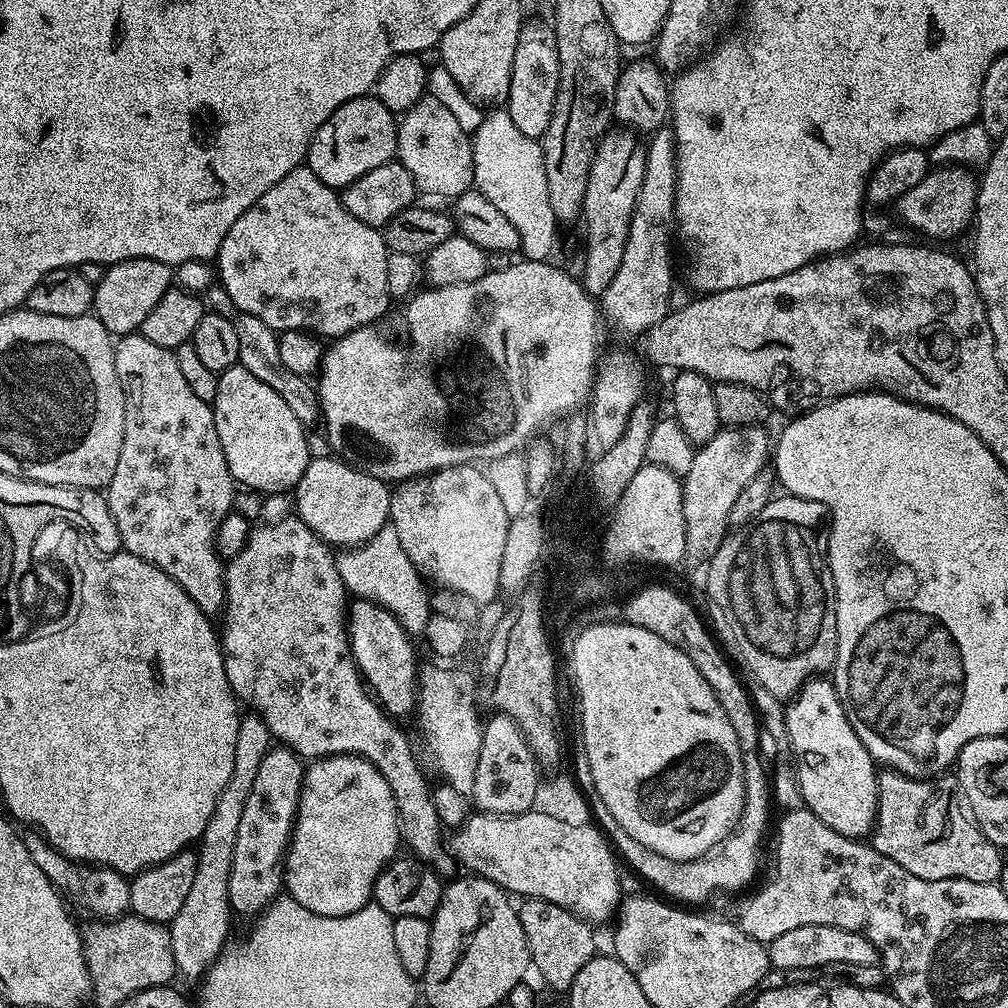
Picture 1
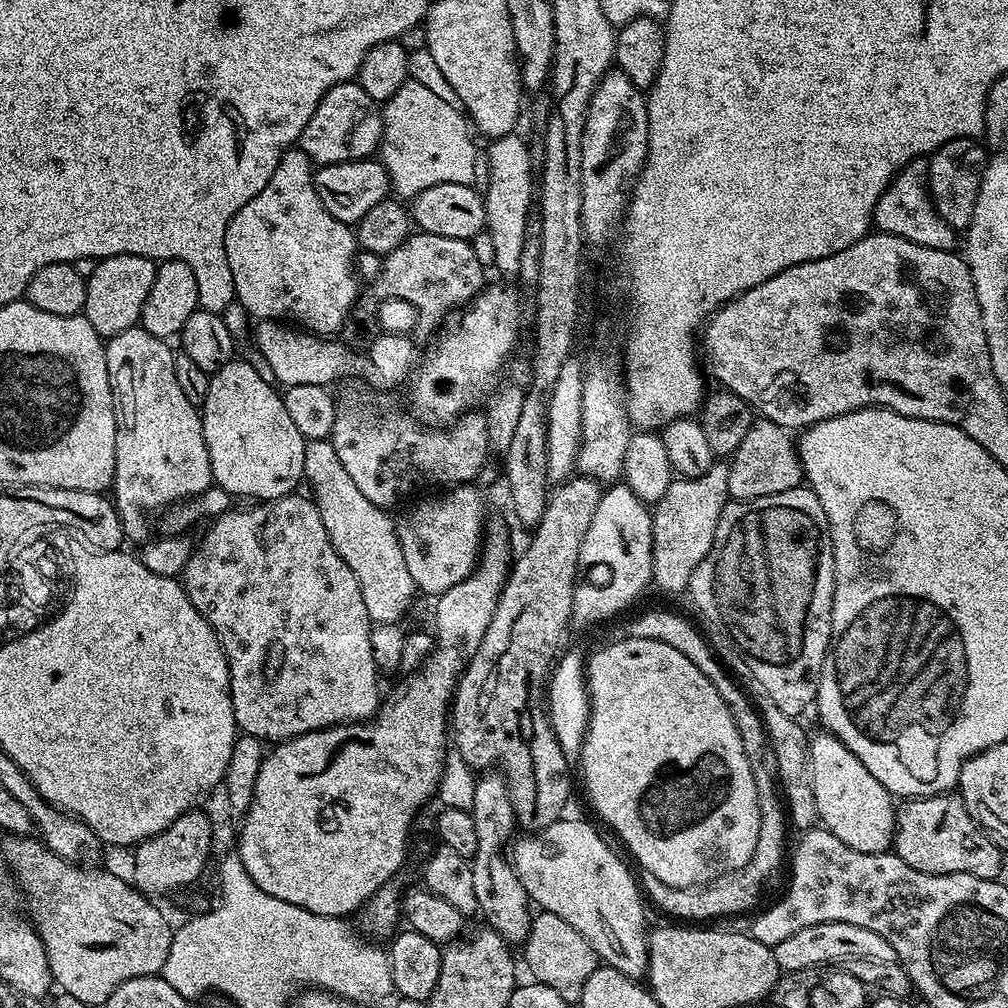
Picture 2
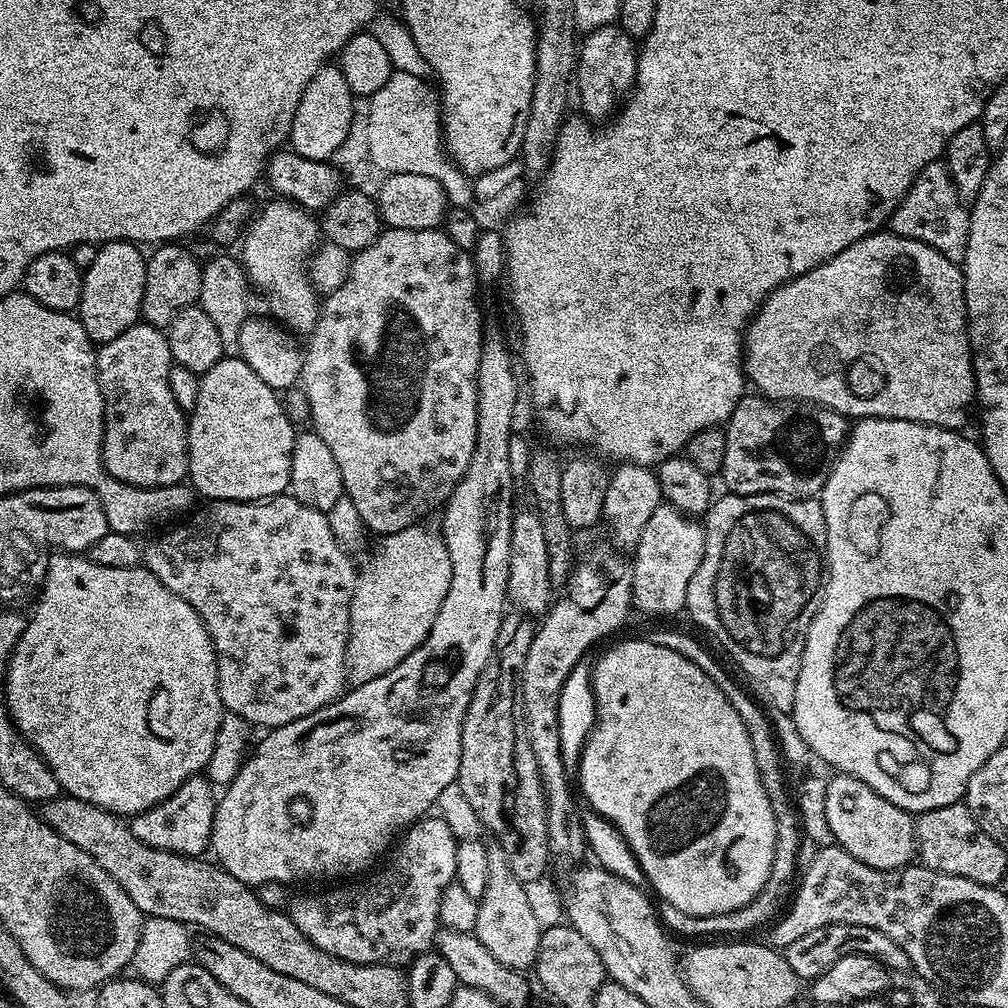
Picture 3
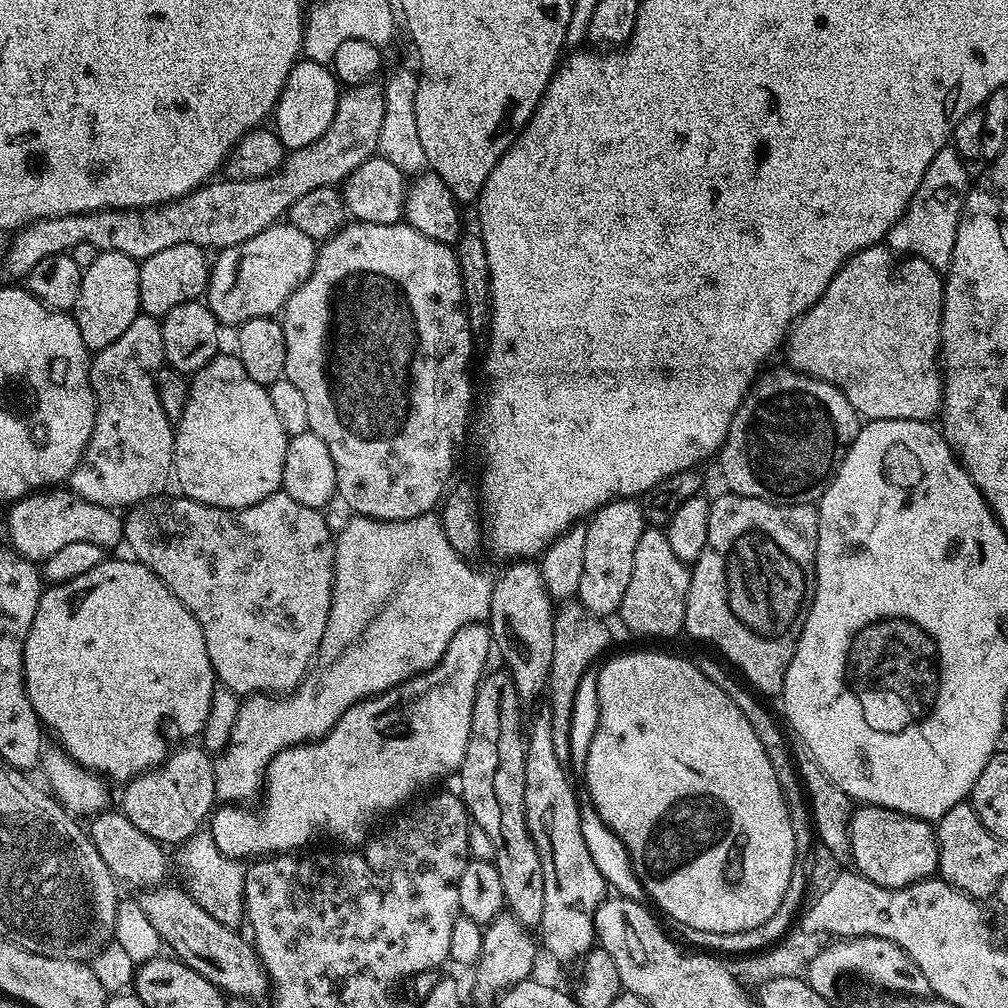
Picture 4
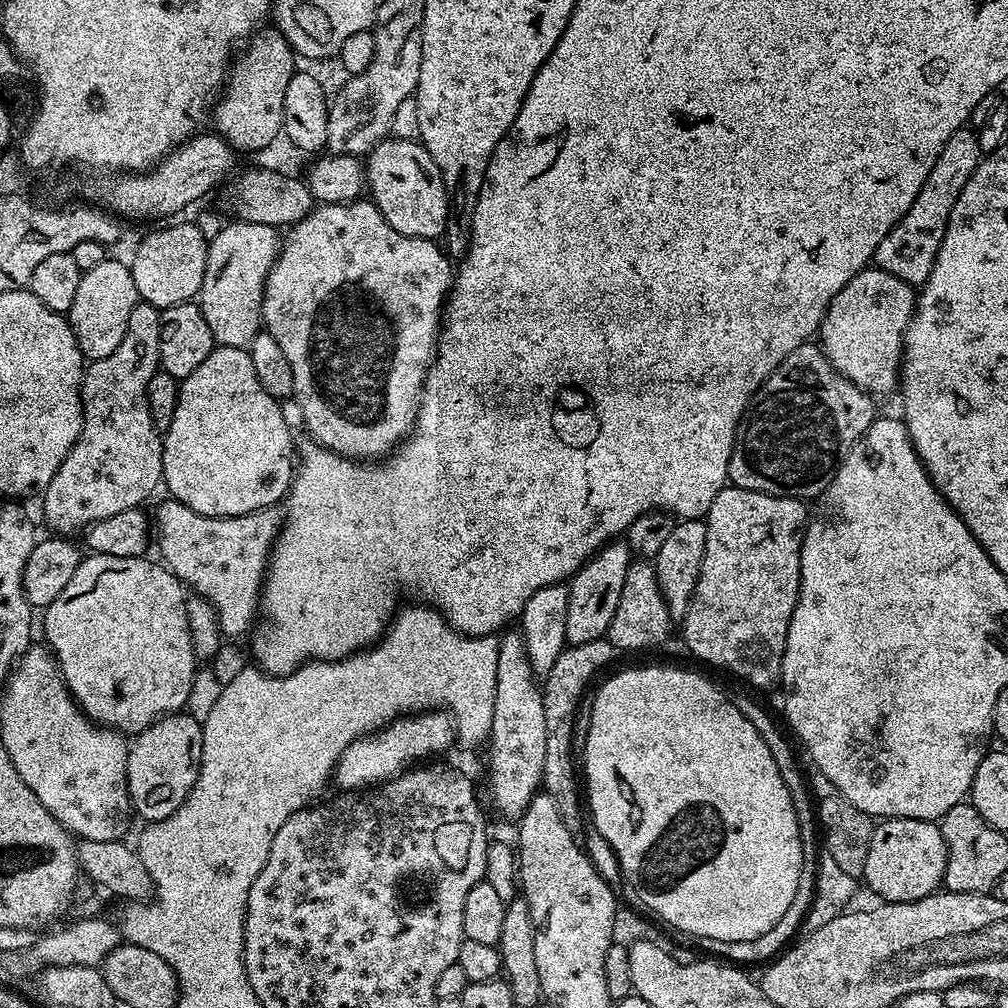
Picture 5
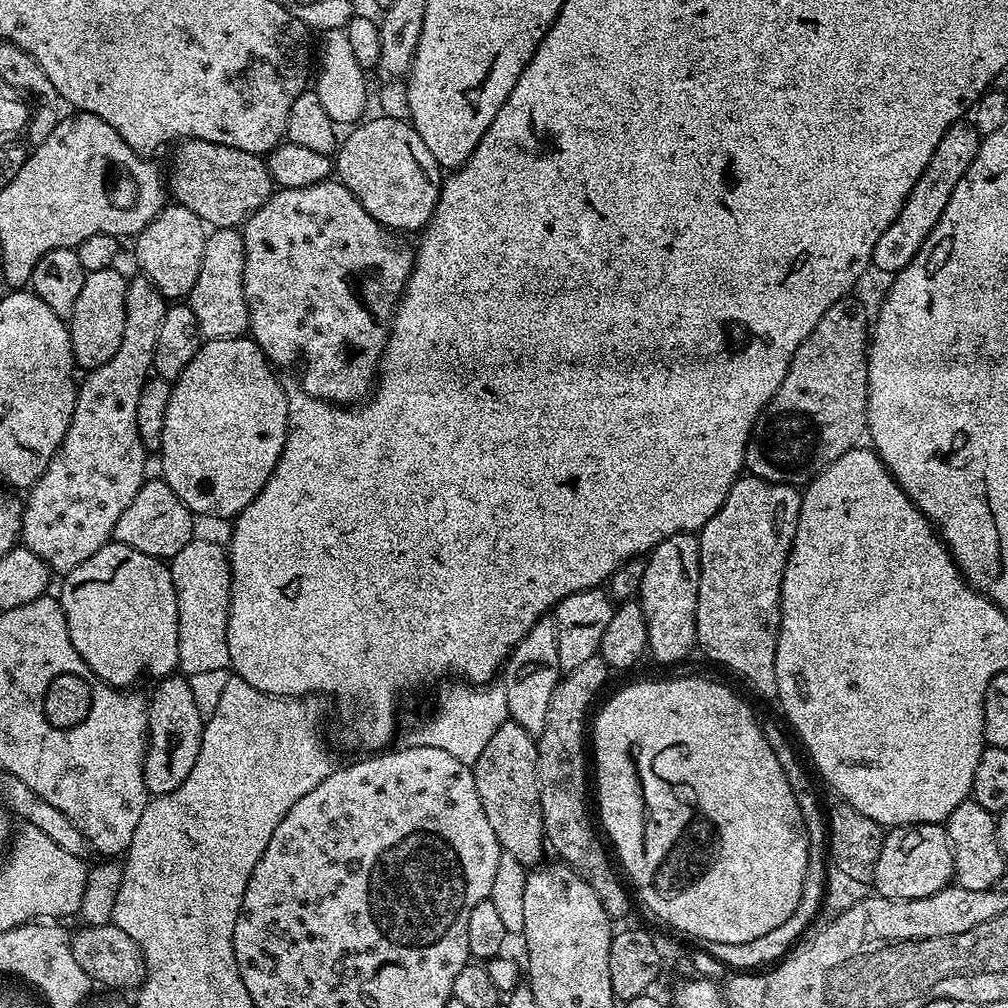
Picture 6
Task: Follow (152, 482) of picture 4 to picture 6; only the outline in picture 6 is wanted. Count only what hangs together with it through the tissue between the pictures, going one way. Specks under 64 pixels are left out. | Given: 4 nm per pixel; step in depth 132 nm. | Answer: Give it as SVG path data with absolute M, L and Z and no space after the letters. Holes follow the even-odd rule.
M136 274L136 277L133 275L129 279L122 342L110 362L102 362L102 366L91 369L85 375L88 377L84 381L79 381L74 414L67 425L66 438L62 438L43 474L27 489L24 516L20 520L20 540L23 547L38 554L38 558L42 558L42 562L46 562L53 573L66 574L82 566L90 554L98 554L98 550L102 550L102 546L113 539L112 531L122 510L134 502L134 494L138 494L144 484L144 471L148 468L150 452L140 437L136 415L142 386L152 372L154 342L158 342L158 326L162 326L165 307L164 295L145 276Z

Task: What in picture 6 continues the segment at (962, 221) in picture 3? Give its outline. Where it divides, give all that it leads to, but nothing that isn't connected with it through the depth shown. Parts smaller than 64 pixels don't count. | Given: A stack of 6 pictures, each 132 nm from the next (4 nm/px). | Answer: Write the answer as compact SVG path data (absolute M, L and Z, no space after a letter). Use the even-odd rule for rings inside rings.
M957 122L942 134L938 142L938 150L934 150L934 158L922 170L922 178L914 182L914 190L906 198L898 218L890 222L886 234L878 238L878 246L874 246L871 267L880 272L895 274L901 272L918 254L922 242L938 226L938 218L942 218L942 210L946 210L946 202L950 202L950 194L954 194L954 186L962 179L962 174L970 170L970 162L974 162L974 154L978 154L978 146L982 137L980 131L970 122Z

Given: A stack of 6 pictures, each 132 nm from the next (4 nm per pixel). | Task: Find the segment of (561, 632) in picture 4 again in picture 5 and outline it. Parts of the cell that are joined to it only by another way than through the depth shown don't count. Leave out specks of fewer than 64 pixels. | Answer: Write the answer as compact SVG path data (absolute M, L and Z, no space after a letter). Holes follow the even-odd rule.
M591 640L581 644L573 644L565 647L562 654L558 654L558 662L548 671L547 676L542 680L542 691L544 694L544 709L546 710L546 758L544 759L544 778L542 781L543 791L555 796L560 804L560 811L565 817L572 818L576 812L576 776L578 780L578 764L572 761L572 731L576 728L576 715L580 712L580 703L584 700L584 691L588 688L588 683L618 656L618 650L610 641Z

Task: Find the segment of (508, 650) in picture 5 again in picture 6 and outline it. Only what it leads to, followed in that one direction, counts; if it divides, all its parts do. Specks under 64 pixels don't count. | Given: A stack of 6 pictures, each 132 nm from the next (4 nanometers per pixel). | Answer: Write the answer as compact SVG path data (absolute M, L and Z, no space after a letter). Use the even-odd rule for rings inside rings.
M507 719L494 730L494 738L486 742L486 750L478 754L478 762L471 765L471 770L478 798L482 798L482 810L486 810L501 853L518 858L525 866L539 865L545 859L546 837L536 769L536 740L522 726Z

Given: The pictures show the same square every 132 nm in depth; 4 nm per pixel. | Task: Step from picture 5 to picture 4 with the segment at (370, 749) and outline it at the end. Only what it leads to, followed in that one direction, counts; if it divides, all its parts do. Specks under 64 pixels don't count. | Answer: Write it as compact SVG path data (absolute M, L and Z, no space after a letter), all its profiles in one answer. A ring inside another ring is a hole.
M487 623L467 624L454 638L450 638L450 646L446 646L446 654L432 667L429 672L421 672L419 676L412 676L408 680L403 680L398 686L386 690L377 696L369 696L367 700L358 702L338 718L338 722L330 731L315 743L309 742L304 745L296 745L288 748L286 751L279 752L277 756L268 764L268 773L264 776L264 787L262 789L262 801L264 806L258 816L254 816L248 810L220 810L213 811L210 817L210 831L215 838L216 845L220 852L226 854L232 859L248 858L267 858L273 854L292 854L297 850L304 850L308 843L321 832L324 836L329 836L332 840L341 840L344 846L360 846L369 839L373 831L372 823L379 816L384 816L387 812L395 810L399 804L404 804L419 788L424 788L427 784L432 784L435 780L440 780L443 776L459 773L462 762L466 758L466 746L470 742L470 726L472 725L472 715L474 714L474 698L476 691L480 688L480 682L486 675L486 669L489 667L488 655L494 652L492 643L492 634Z

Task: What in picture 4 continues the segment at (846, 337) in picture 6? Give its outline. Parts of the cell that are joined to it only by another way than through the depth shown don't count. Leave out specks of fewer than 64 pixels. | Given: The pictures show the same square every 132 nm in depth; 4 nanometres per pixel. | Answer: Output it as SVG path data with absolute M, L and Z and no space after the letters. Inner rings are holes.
M791 366L765 371L744 397L730 422L724 447L718 453L720 476L729 493L770 500L778 504L815 505L839 468L862 427L862 417L829 380L819 380Z

